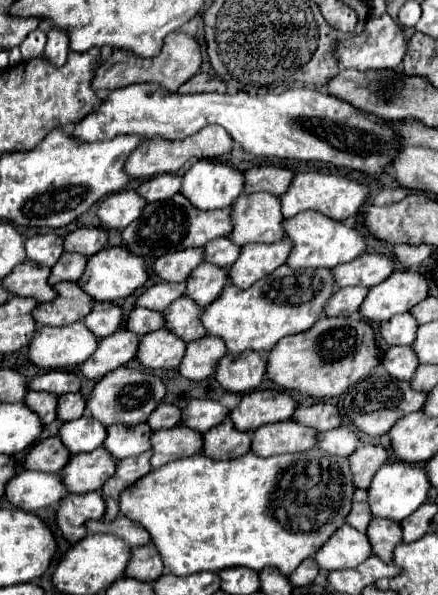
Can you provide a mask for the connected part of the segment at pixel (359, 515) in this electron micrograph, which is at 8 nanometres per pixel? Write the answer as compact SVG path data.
M359 488L353 496L353 510L347 518L347 522L357 528L359 532L367 532L367 526L369 522L373 520L373 514L369 510L369 502L367 502L367 490L365 488Z

